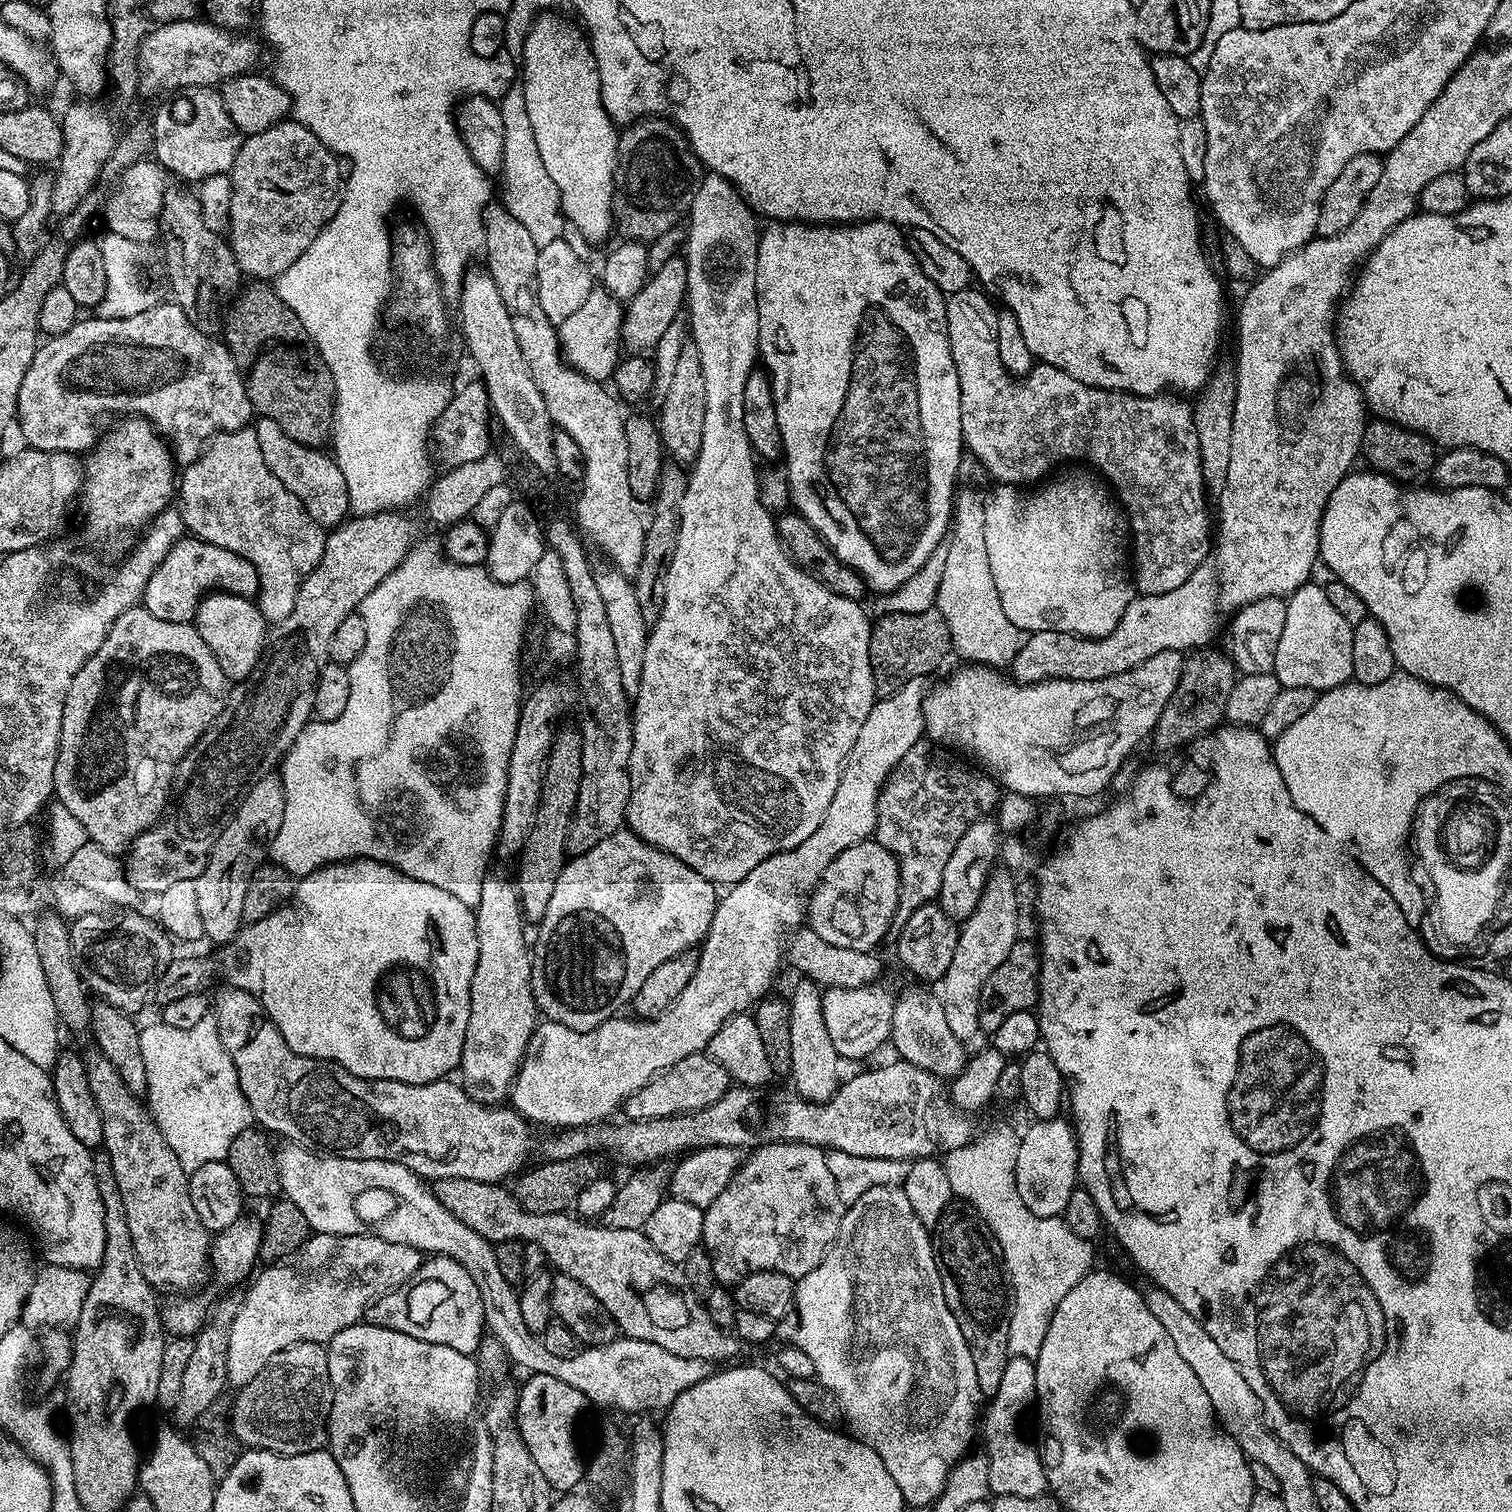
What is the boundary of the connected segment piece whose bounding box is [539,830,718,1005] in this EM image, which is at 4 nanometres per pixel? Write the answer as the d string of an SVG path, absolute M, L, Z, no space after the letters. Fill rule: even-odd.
M621 830L602 838L602 842L594 846L594 850L583 852L565 863L558 874L558 882L554 882L554 894L550 898L550 906L546 906L546 914L541 918L539 925L544 927L544 932L548 932L548 928L552 928L552 924L556 924L556 920L560 920L564 912L572 912L572 908L596 908L596 912L604 912L604 916L608 916L608 920L612 920L612 924L616 924L616 928L624 932L624 944L628 944L628 980L624 980L624 992L620 992L620 1000L627 1005L636 995L638 986L642 986L642 982L646 982L646 977L653 970L658 970L662 962L695 949L703 941L708 935L709 926L712 925L717 903L717 885L702 878L702 874L686 866L686 862L648 844L630 830ZM638 868L642 868L642 904L632 904L636 896L634 894L636 878L630 878L630 874L634 874Z

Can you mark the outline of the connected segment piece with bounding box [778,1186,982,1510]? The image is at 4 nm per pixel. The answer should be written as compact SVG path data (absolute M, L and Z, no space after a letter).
M903 1187L875 1188L866 1190L862 1198L847 1205L840 1223L840 1233L836 1236L828 1253L810 1270L810 1274L799 1277L795 1281L796 1293L792 1299L792 1309L779 1321L778 1336L784 1344L798 1346L805 1354L814 1358L815 1379L824 1384L835 1396L844 1411L846 1428L856 1439L868 1444L882 1458L882 1466L890 1470L890 1478L898 1482L898 1490L902 1490L905 1505L919 1510L922 1506L932 1503L942 1494L948 1481L950 1470L956 1461L969 1455L973 1447L972 1439L978 1436L978 1417L982 1412L982 1397L978 1386L978 1374L974 1374L974 1358L970 1358L970 1346L966 1346L966 1338L962 1338L962 1330L958 1330L958 1322L946 1302L946 1294L942 1290L942 1278L938 1274L936 1259L932 1253L932 1238L929 1229L925 1228L914 1214L910 1200L906 1198Z

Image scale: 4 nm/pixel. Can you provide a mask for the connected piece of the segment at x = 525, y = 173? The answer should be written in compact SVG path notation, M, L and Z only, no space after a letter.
M513 84L507 94L499 101L505 131L505 149L503 150L504 197L502 203L510 210L514 218L528 231L537 248L549 245L558 240L566 228L563 212L560 211L560 195L553 179L542 164L534 141L534 130L531 129L529 114L526 112L524 87Z

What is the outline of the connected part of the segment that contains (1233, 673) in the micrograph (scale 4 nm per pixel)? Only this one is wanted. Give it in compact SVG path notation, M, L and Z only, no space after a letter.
M1193 651L1185 659L1178 678L1178 686L1174 690L1174 694L1170 694L1170 702L1166 702L1166 706L1162 710L1155 728L1152 729L1151 743L1156 743L1157 750L1164 752L1163 754L1172 754L1177 750L1183 749L1200 736L1205 736L1207 732L1211 732L1212 729L1221 727L1222 721L1225 719L1226 698L1230 698L1230 690L1234 690L1238 673L1235 664L1232 663L1225 653L1223 656L1220 652L1208 651Z

